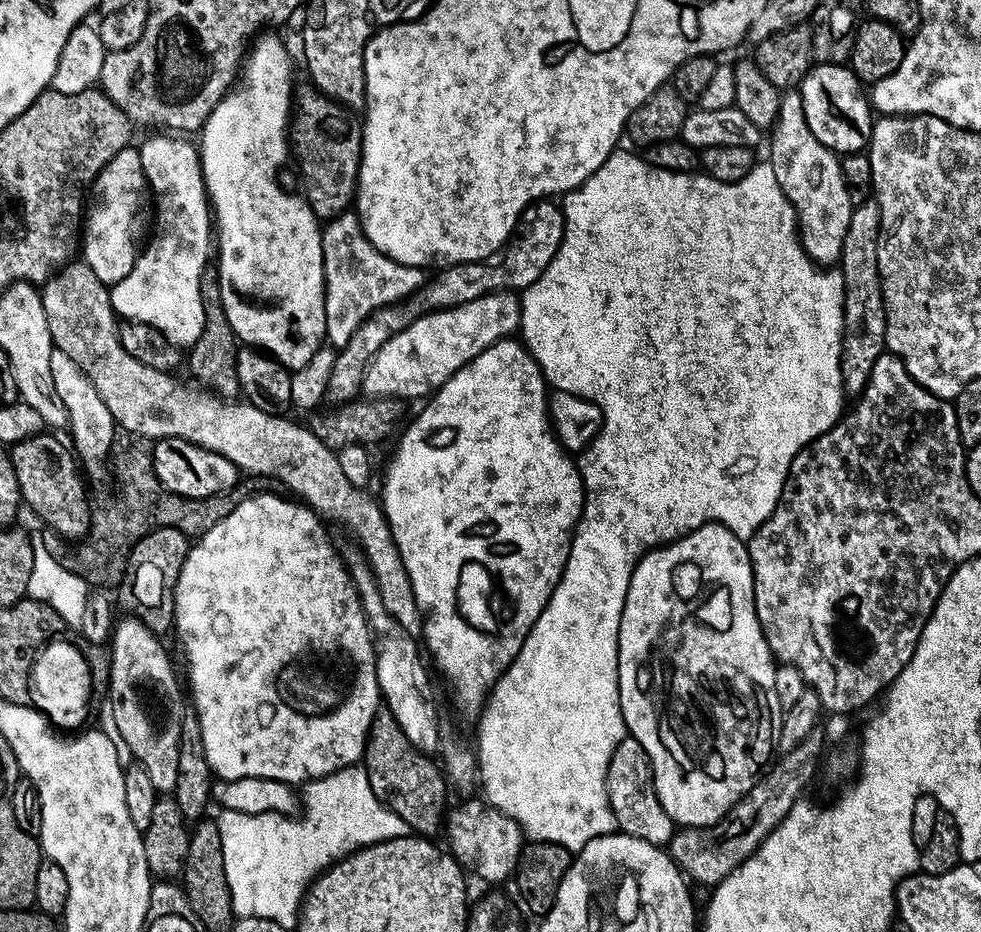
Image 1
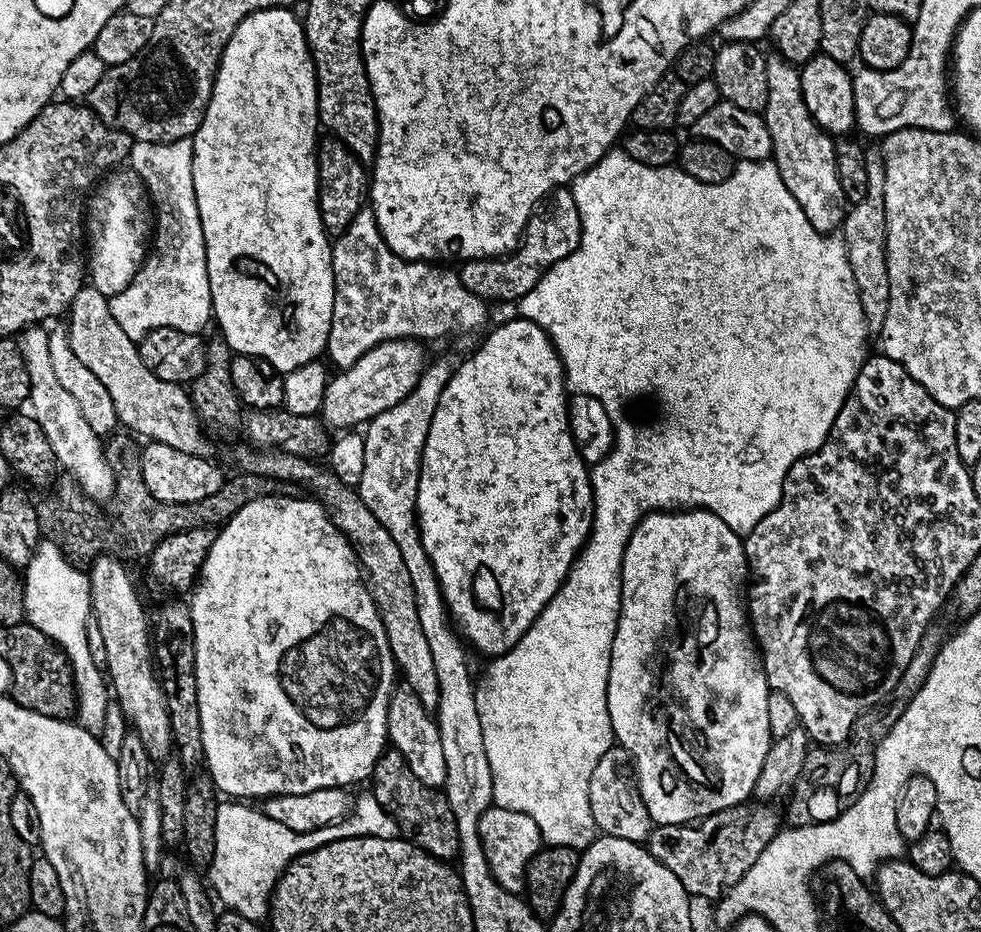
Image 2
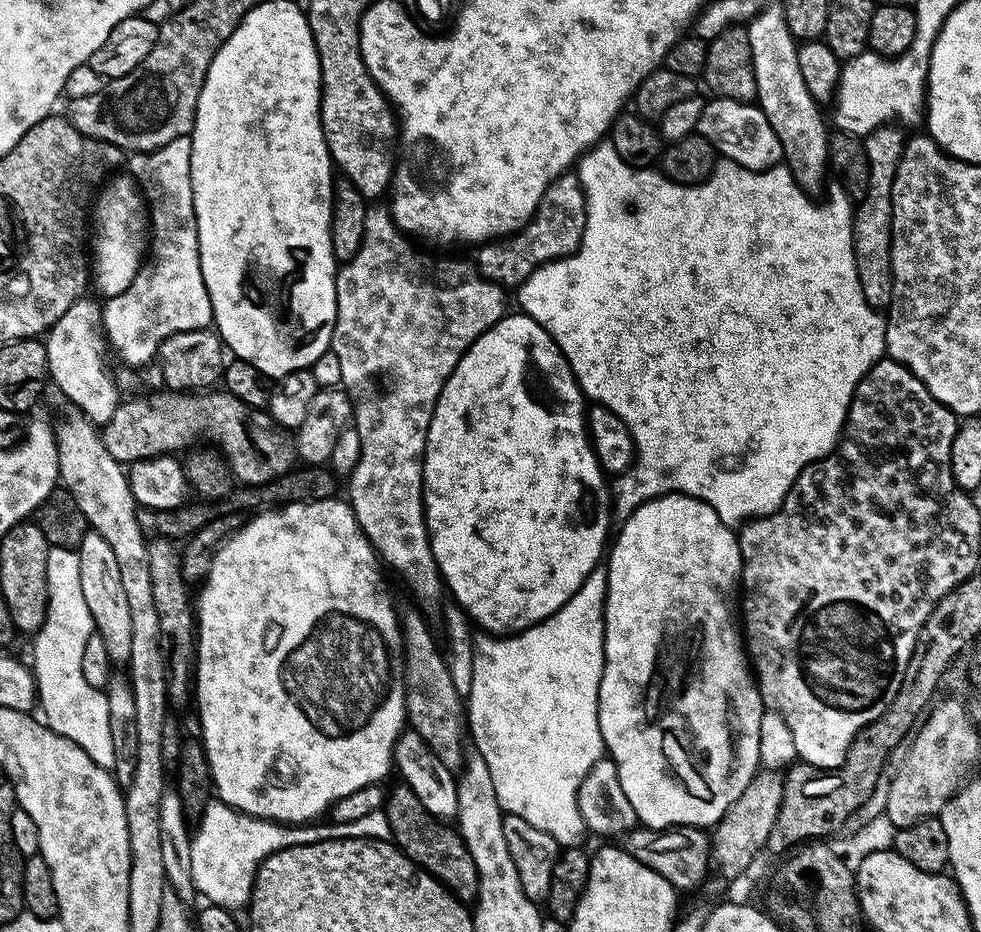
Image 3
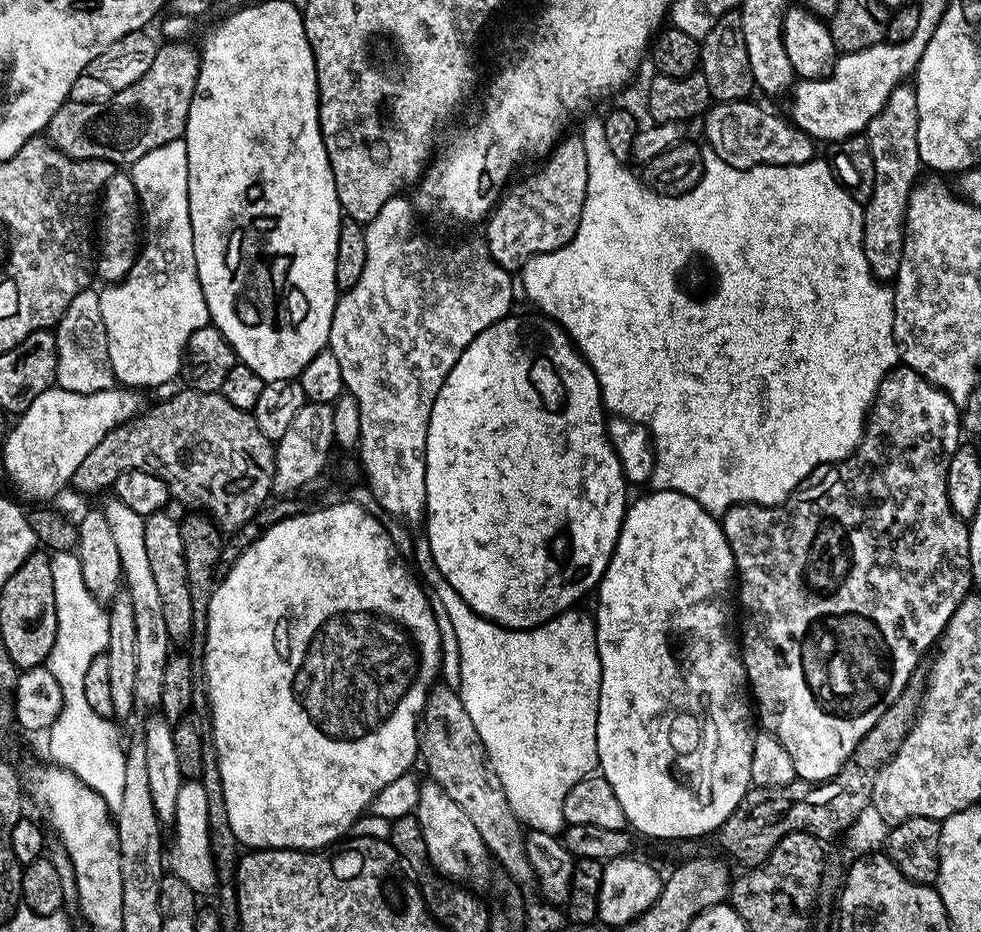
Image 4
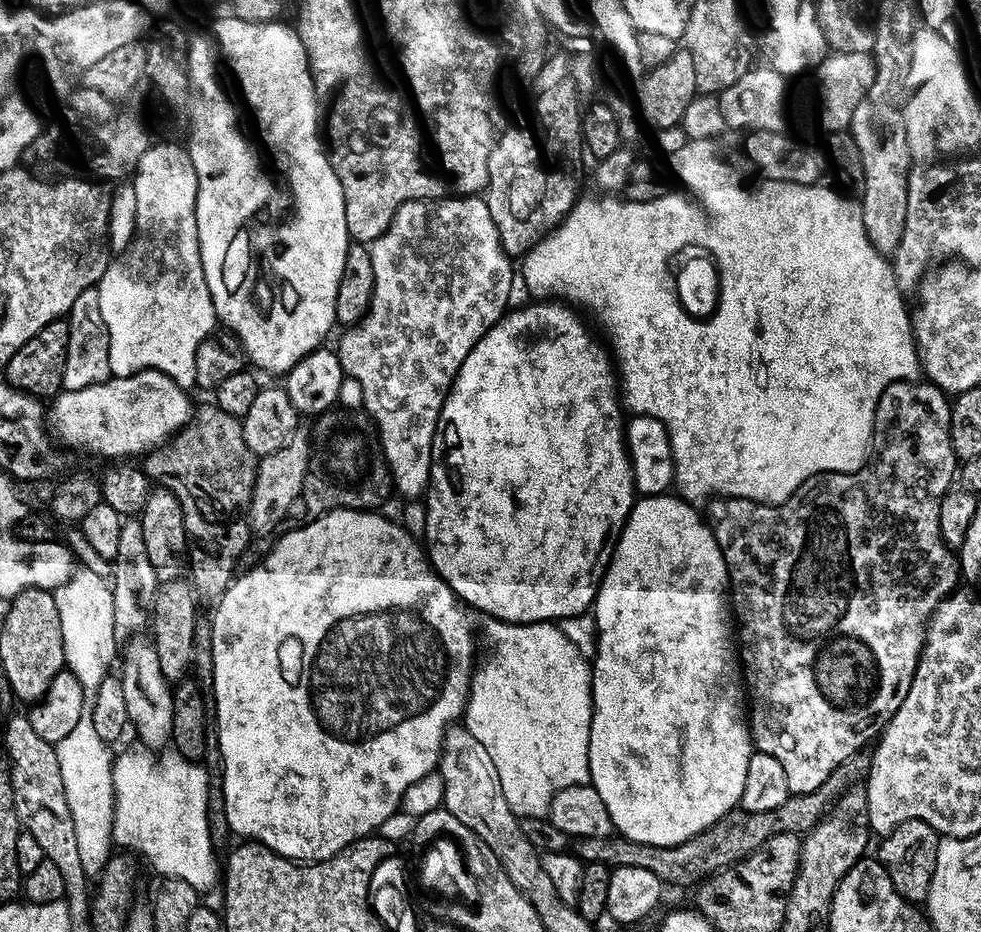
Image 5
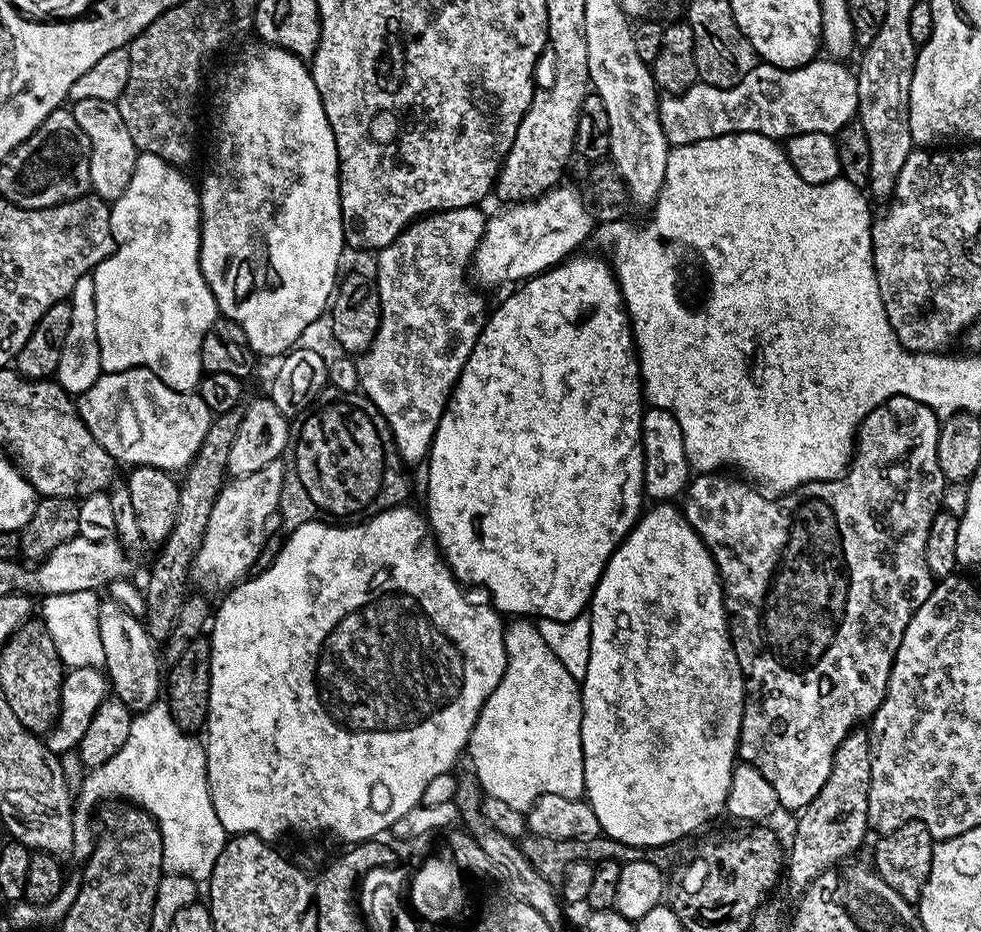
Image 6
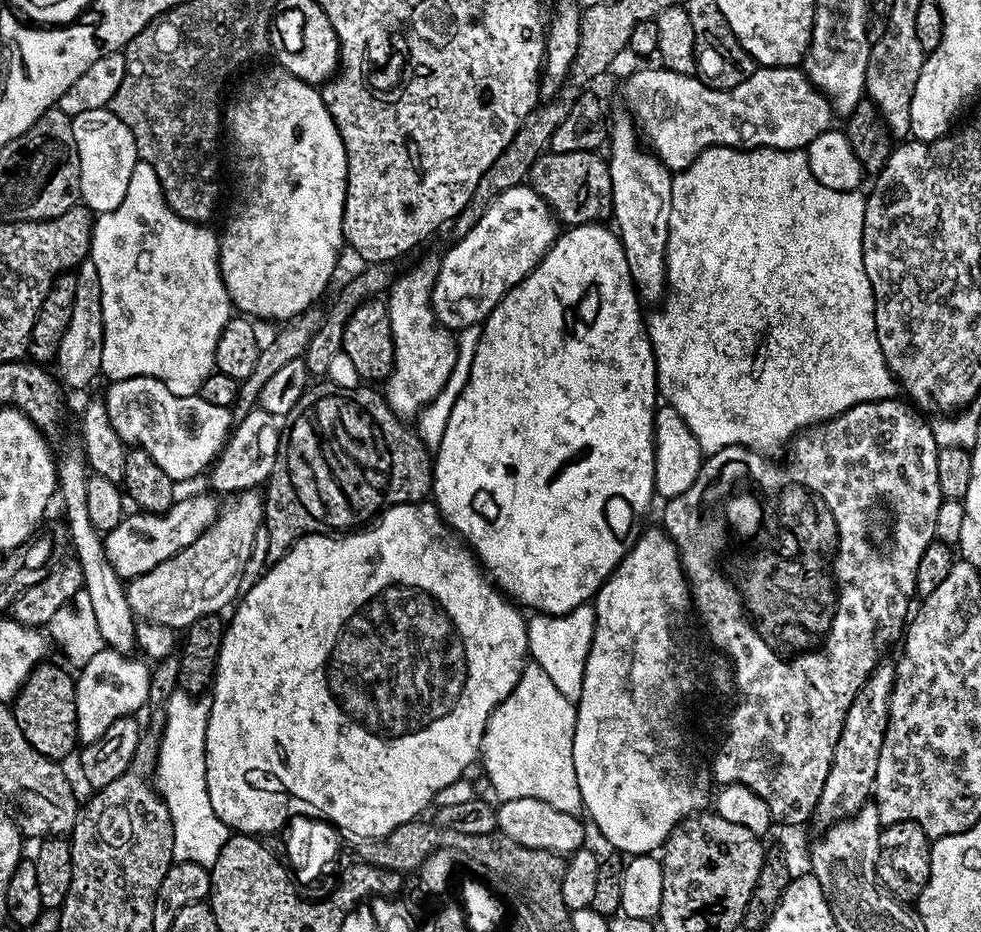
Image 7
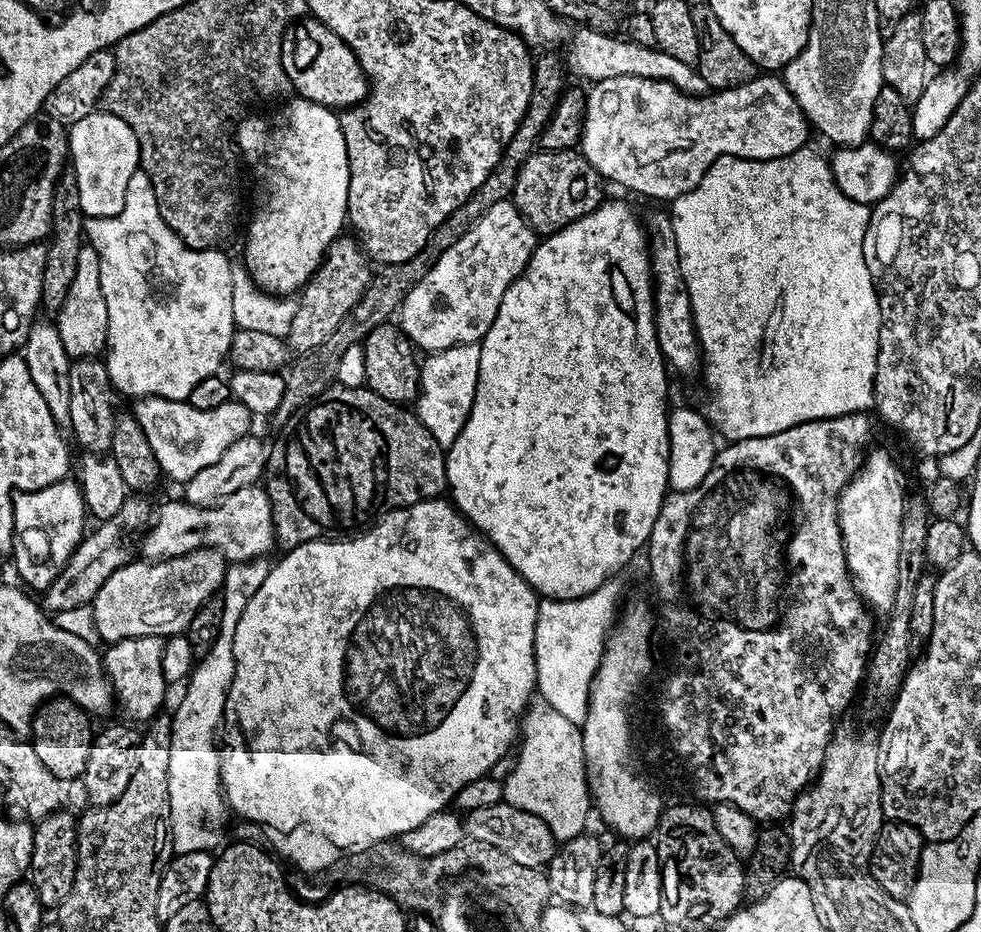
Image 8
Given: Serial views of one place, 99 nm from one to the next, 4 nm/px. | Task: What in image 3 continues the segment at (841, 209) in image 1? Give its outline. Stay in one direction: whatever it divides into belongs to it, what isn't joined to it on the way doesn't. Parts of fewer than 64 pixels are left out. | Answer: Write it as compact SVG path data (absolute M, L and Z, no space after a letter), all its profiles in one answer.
M769 2L753 20L748 21L746 27L754 62L755 103L766 114L766 122L774 126L774 134L778 134L778 142L782 142L783 163L792 171L792 177L805 192L816 194L824 184L824 175L827 177L830 172L830 128L820 117L818 102L810 90L806 90L802 69L798 67L798 41L790 34L790 26L786 26L784 11L778 2Z

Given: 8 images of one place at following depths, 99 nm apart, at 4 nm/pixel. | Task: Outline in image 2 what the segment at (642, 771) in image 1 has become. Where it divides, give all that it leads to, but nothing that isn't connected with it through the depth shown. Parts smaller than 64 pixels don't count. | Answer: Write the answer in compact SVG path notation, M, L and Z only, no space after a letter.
M614 746L598 758L594 774L590 774L590 814L594 814L597 829L605 836L626 838L644 844L653 830L652 819L642 802L639 791L630 779L630 757L625 748Z

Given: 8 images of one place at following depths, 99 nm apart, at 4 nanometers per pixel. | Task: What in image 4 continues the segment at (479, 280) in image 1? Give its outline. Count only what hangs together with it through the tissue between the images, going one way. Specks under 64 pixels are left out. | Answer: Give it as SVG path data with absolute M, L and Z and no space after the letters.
M568 139L557 143L537 172L530 173L525 180L517 179L496 201L494 211L486 221L488 229L483 239L488 245L488 253L509 274L519 273L531 256L558 250L578 234L578 222L586 202L586 150L583 139Z

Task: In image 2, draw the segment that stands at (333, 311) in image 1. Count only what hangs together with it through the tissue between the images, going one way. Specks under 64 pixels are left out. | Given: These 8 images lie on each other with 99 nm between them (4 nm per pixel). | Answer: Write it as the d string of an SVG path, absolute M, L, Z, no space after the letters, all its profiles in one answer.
M365 206L354 214L354 222L346 226L340 236L331 241L332 273L334 274L334 314L330 318L330 334L326 356L329 356L343 370L354 366L366 350L387 340L414 339L421 342L444 340L455 332L472 332L484 324L489 305L478 294L470 294L460 281L459 271L448 266L433 266L422 260L404 260L386 242L376 225L371 207Z

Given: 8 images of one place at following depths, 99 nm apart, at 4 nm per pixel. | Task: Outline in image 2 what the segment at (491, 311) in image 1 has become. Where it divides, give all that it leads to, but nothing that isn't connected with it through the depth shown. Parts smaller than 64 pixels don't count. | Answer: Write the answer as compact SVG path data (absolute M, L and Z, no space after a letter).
M411 338L387 340L366 350L366 354L362 354L362 358L354 362L354 366L337 371L329 379L324 400L320 403L319 415L323 423L332 430L352 430L367 425L378 414L401 407L404 399L412 395L416 383L424 373L424 348L421 341Z

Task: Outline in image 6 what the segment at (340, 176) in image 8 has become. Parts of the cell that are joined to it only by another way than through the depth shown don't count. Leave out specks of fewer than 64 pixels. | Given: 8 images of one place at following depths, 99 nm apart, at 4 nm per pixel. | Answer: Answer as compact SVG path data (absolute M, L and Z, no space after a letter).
M255 42L224 73L220 76L220 93L217 94L216 100L220 103L220 109L216 112L216 153L212 156L212 169L204 176L204 181L199 181L198 191L200 193L200 269L206 278L206 282L210 286L210 290L216 299L216 307L219 315L225 320L232 320L242 330L242 334L246 334L246 342L250 342L252 351L257 357L276 356L283 357L297 343L296 339L319 318L325 315L326 309L329 307L330 301L338 287L338 275L336 271L340 268L340 255L346 252L344 242L344 231L342 230L342 214L340 213L340 159L338 158L338 150L334 142L334 134L330 130L330 122L326 118L326 110L322 110L322 98L318 94L318 86L314 86L314 78L310 71L309 65L305 63L299 56L295 56L292 52L282 50L273 44L263 42Z

